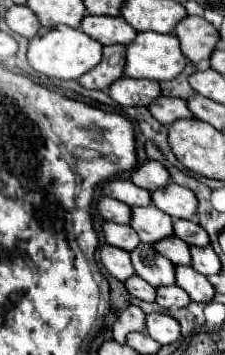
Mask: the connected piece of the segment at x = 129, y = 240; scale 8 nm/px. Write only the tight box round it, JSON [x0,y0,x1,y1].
[103,222,141,252]

